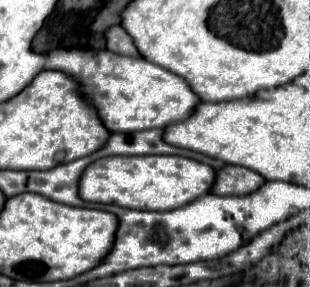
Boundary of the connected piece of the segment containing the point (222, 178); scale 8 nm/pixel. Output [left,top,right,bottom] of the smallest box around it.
[212,166,266,196]

